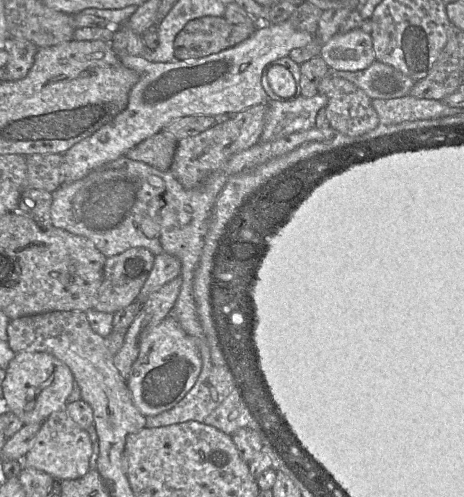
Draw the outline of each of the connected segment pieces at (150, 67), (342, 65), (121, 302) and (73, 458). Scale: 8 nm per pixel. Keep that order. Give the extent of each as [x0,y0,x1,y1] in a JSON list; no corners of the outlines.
[[63,21,314,184],[320,28,375,71],[93,247,156,314],[23,409,92,481]]

